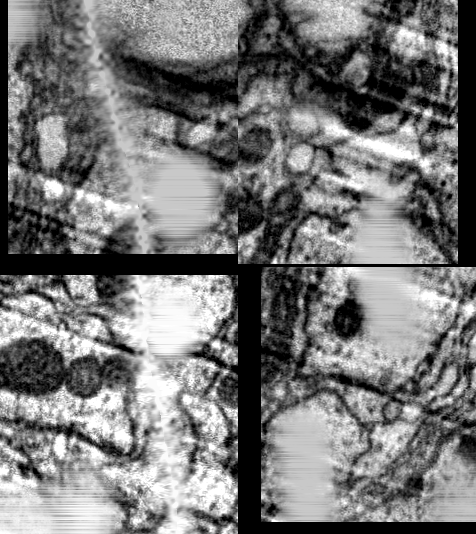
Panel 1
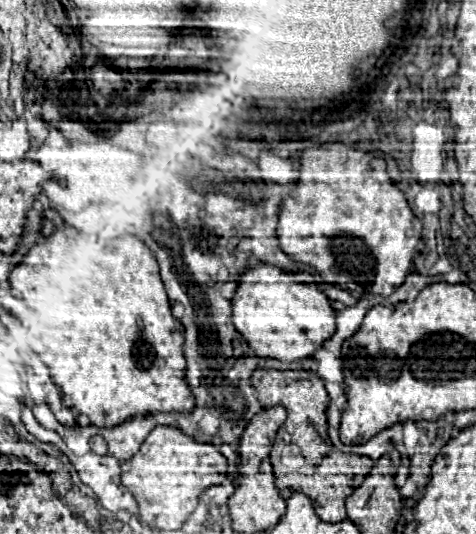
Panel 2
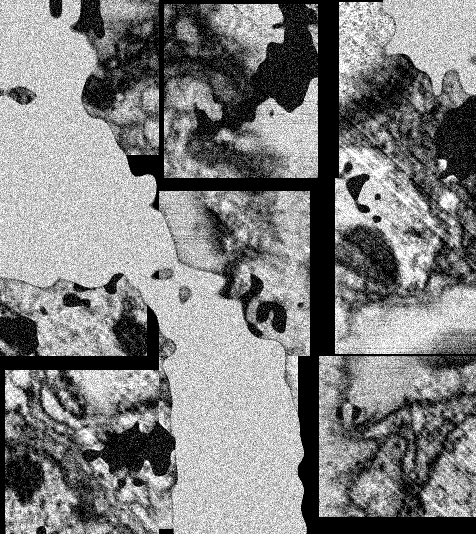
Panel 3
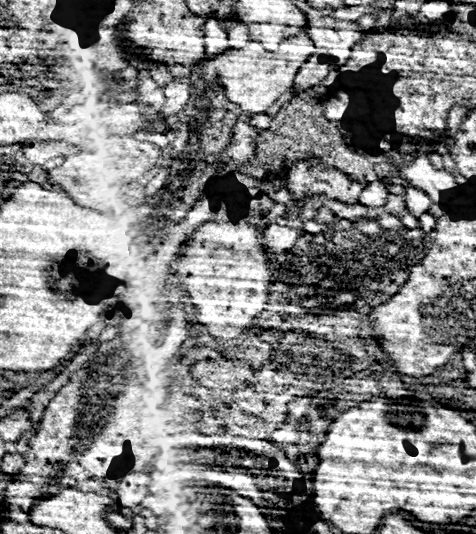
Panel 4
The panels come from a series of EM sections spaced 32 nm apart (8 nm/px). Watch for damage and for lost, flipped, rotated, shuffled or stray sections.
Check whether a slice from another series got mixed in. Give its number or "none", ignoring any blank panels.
4

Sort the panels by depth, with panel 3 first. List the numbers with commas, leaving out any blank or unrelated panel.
3, 1, 2

